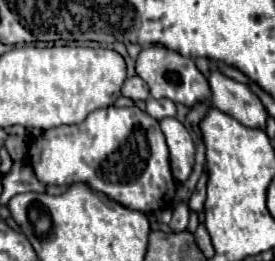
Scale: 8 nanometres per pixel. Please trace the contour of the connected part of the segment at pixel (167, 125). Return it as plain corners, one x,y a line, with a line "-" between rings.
162,118
160,128
166,136
166,144
170,150
172,174
178,182
184,182
194,166
194,142
188,130
176,118

